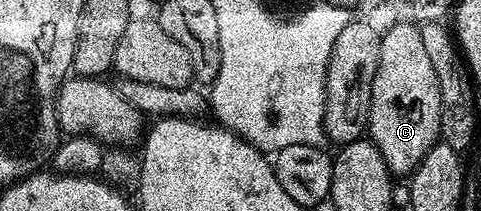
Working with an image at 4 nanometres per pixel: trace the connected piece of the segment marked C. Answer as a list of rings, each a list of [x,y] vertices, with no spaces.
[[[414,21],[399,22],[386,31],[382,31],[379,43],[381,56],[377,64],[377,76],[373,76],[371,89],[371,111],[367,121],[366,133],[374,142],[385,164],[392,175],[410,176],[421,164],[425,152],[440,141],[439,125],[441,124],[441,88],[437,84],[437,72],[433,72],[433,64],[425,52],[425,44],[421,41],[421,29]]]

